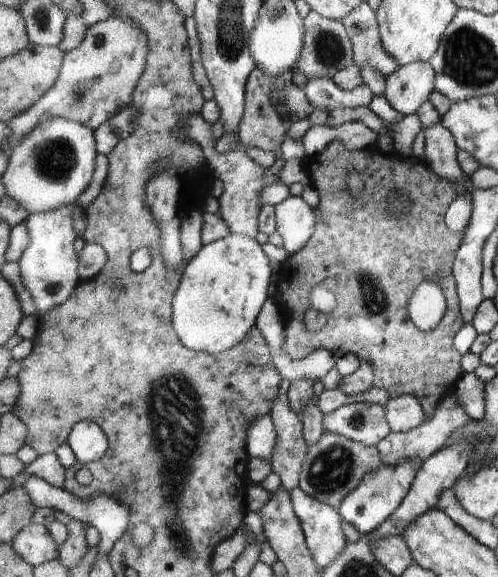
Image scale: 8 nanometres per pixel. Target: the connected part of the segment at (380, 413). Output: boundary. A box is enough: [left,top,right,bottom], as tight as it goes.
[324,402,391,446]

